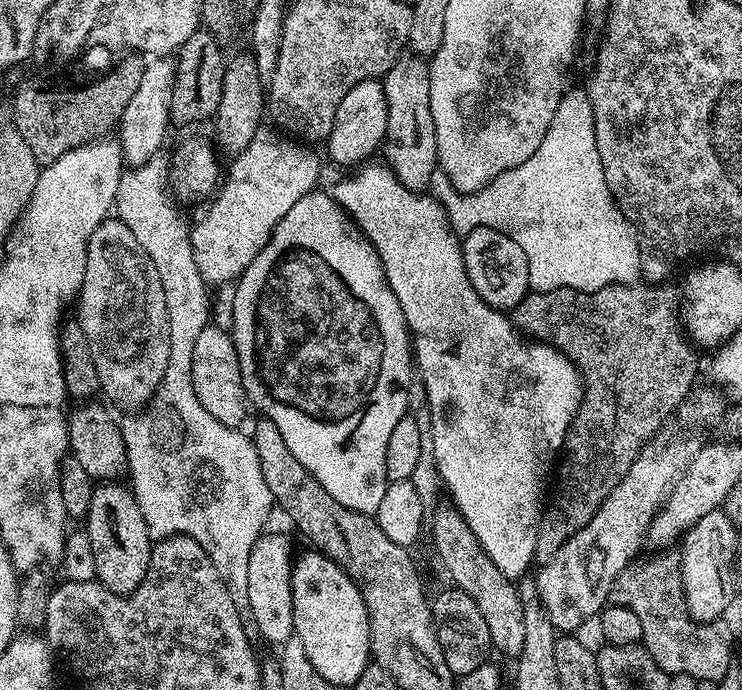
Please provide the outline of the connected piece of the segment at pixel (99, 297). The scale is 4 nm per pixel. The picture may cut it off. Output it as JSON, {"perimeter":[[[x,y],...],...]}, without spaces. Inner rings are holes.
{"perimeter":[[[119,218],[103,220],[88,237],[86,274],[78,293],[78,323],[90,346],[100,392],[124,410],[147,405],[162,382],[170,358],[170,322],[166,318],[166,294],[154,262],[138,246],[138,238]]]}

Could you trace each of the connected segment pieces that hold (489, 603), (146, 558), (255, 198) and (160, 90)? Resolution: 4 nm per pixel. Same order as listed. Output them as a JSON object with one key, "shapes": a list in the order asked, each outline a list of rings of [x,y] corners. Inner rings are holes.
{"shapes":[[[[440,502],[435,505],[434,511],[430,516],[430,524],[432,520],[432,544],[436,547],[436,552],[440,555],[440,564],[448,571],[448,576],[453,585],[457,588],[461,588],[466,594],[470,594],[470,598],[474,598],[474,603],[478,605],[478,610],[482,610],[482,618],[486,618],[486,626],[490,629],[490,638],[492,639],[493,649],[498,653],[505,652],[506,655],[512,656],[511,658],[519,657],[520,651],[522,650],[522,641],[526,638],[526,622],[524,621],[524,599],[520,596],[520,589],[513,581],[506,578],[506,574],[502,574],[502,570],[498,570],[498,566],[494,566],[494,562],[487,554],[482,550],[482,546],[478,542],[478,538],[474,538],[474,534],[470,530],[470,526],[466,526],[466,522],[462,518],[462,514],[457,508],[452,507],[451,503]]],[[[100,482],[92,489],[90,510],[86,517],[86,531],[90,542],[94,546],[94,566],[96,567],[96,580],[105,588],[111,590],[115,596],[129,596],[146,578],[146,570],[150,566],[152,557],[152,535],[148,533],[146,522],[142,518],[142,510],[138,510],[136,495],[131,487],[120,485],[120,482]]],[[[261,126],[254,134],[254,138],[250,138],[250,146],[246,146],[246,150],[235,156],[229,168],[227,165],[226,179],[219,185],[208,213],[190,228],[192,257],[198,266],[198,274],[202,274],[202,278],[209,286],[228,283],[231,285],[240,277],[246,266],[250,266],[250,262],[258,258],[262,246],[266,246],[278,222],[286,214],[286,210],[290,210],[290,206],[294,206],[298,198],[302,198],[319,185],[316,183],[320,180],[320,160],[312,148],[315,147],[297,142],[275,127]]],[[[171,55],[157,56],[145,63],[142,83],[134,93],[134,98],[130,98],[118,123],[118,139],[125,165],[142,165],[161,151],[164,135],[168,132],[168,124],[170,125],[174,85],[176,85],[176,60]]]]}

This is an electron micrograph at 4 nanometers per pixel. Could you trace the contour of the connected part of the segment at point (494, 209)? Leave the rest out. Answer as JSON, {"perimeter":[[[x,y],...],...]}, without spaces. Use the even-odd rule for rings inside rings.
{"perimeter":[[[569,87],[567,91],[565,91],[564,97],[558,102],[558,110],[554,110],[554,118],[550,122],[550,130],[546,134],[546,138],[542,138],[538,150],[534,150],[534,154],[530,154],[530,158],[526,158],[526,162],[522,166],[518,166],[514,170],[506,170],[501,176],[491,180],[482,190],[465,193],[457,192],[456,189],[452,187],[450,178],[446,178],[444,172],[437,170],[432,176],[430,192],[431,195],[435,196],[436,201],[448,211],[448,221],[452,223],[452,229],[456,232],[457,236],[463,238],[476,228],[493,228],[502,234],[506,234],[510,238],[514,238],[514,242],[518,242],[518,246],[522,246],[522,250],[526,254],[528,287],[531,291],[549,292],[550,290],[558,290],[559,288],[573,288],[579,292],[593,292],[599,288],[604,288],[608,284],[635,284],[641,279],[640,242],[638,233],[627,220],[621,217],[620,207],[614,203],[607,186],[608,183],[604,177],[604,171],[602,170],[602,162],[598,158],[594,106],[590,106],[590,98],[583,87]]]}

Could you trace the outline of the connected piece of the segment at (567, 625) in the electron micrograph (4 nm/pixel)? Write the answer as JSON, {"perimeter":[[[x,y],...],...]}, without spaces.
{"perimeter":[[[697,387],[689,392],[688,397],[681,402],[674,413],[676,425],[673,428],[671,426],[661,428],[644,445],[640,456],[632,463],[630,470],[626,470],[618,486],[610,490],[602,506],[598,506],[598,510],[585,519],[588,521],[545,562],[544,569],[537,577],[535,576],[534,583],[540,607],[548,615],[549,622],[556,627],[557,633],[575,633],[580,630],[576,628],[582,627],[591,616],[592,619],[599,617],[602,609],[609,603],[618,574],[622,574],[622,570],[626,570],[626,566],[641,555],[640,547],[645,547],[648,527],[652,525],[652,519],[659,514],[660,508],[668,501],[668,495],[676,489],[676,483],[682,478],[682,474],[686,474],[686,466],[690,466],[694,454],[698,454],[698,450],[702,447],[700,431],[703,428],[712,428],[719,420],[721,423],[725,419],[725,393],[719,387],[711,387]]]}

